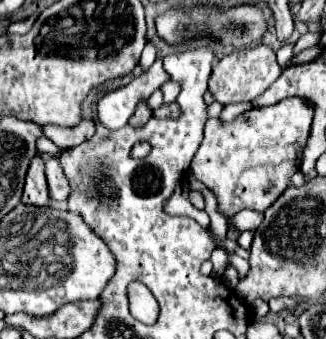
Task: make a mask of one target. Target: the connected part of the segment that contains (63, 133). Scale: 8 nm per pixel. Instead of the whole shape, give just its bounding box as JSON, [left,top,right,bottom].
[45,120,95,148]

